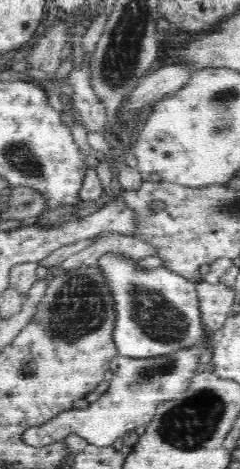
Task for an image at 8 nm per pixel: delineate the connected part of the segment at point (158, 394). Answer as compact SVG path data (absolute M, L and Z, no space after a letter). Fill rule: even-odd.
M196 344L194 347L183 348L182 351L158 355L155 357L130 358L116 355L110 362L113 378L109 388L85 409L65 411L50 419L41 426L28 428L22 439L32 447L44 447L50 443L64 439L70 433L76 433L86 439L88 444L106 447L118 441L120 437L141 425L147 426L154 417L159 403L180 397L190 385L190 380L196 373L198 358L207 347Z

